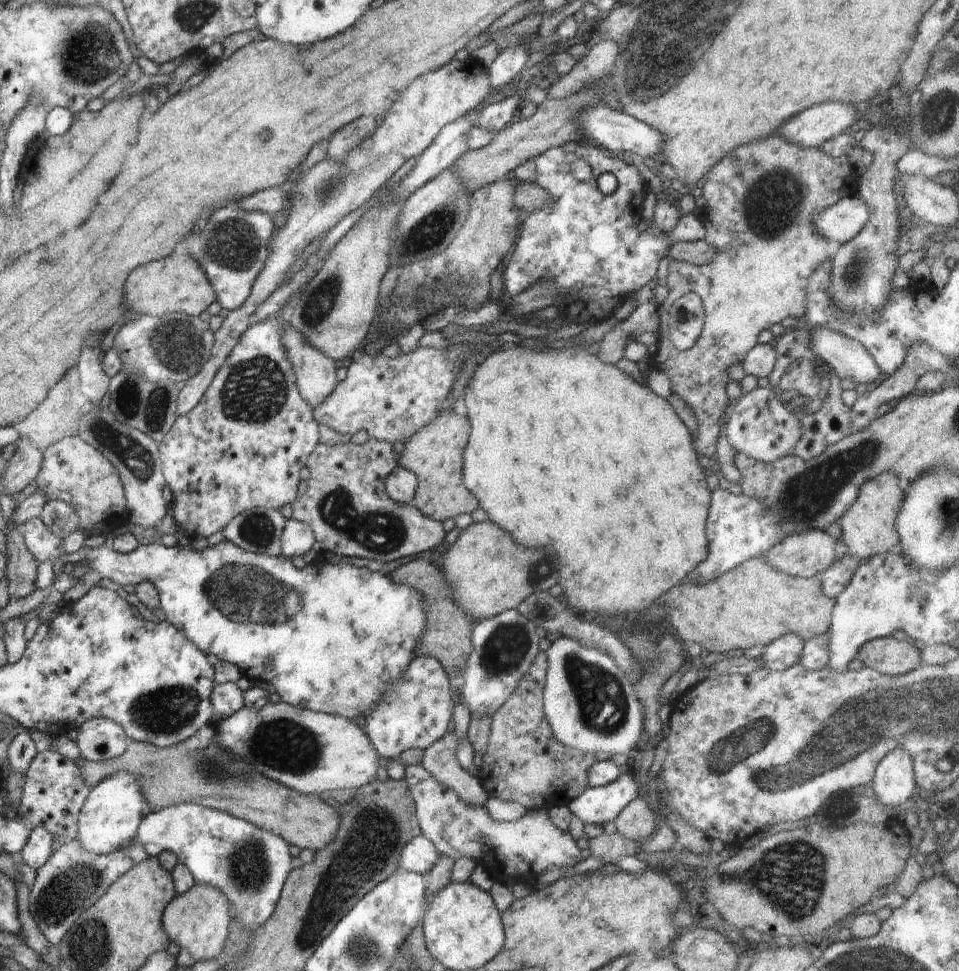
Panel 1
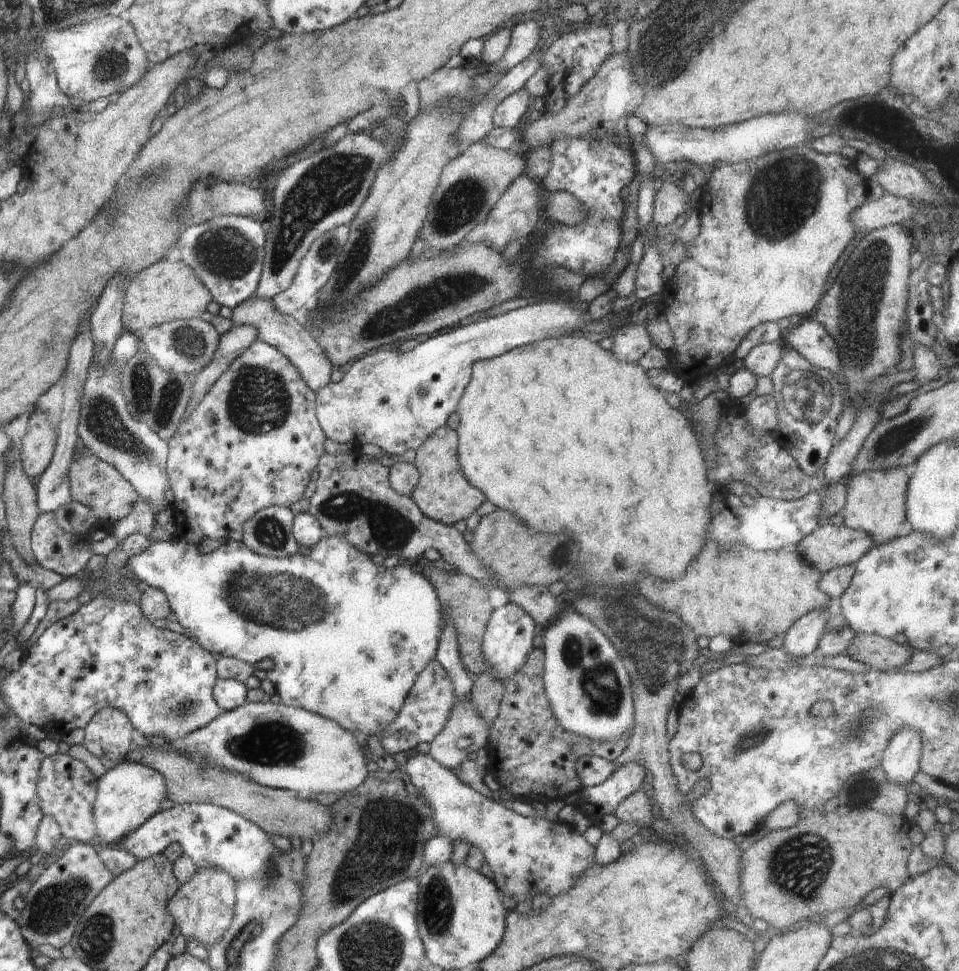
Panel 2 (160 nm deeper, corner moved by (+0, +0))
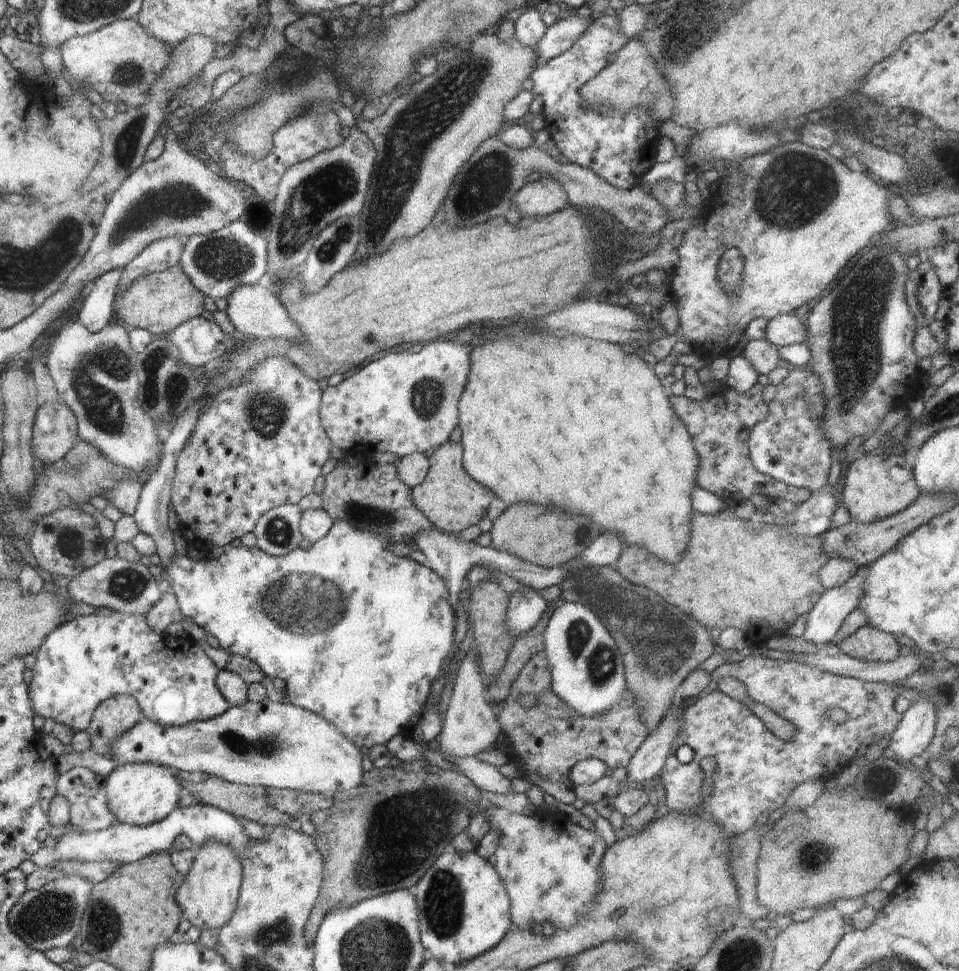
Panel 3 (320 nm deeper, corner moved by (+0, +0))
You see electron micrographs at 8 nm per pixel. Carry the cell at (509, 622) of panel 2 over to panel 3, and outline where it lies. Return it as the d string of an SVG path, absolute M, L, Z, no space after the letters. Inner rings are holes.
M520 587L509 597L506 622L512 638L528 632L547 610L547 601L532 587Z

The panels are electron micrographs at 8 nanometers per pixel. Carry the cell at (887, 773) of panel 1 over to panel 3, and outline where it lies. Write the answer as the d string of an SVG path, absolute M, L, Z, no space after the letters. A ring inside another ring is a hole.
M918 697L906 710L893 730L889 740L888 755L905 764L910 764L913 756L924 755L935 735L937 725L937 706L928 697Z

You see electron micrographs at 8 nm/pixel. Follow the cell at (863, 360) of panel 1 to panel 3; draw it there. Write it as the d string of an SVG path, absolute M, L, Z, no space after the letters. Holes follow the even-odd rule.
M780 313L768 321L764 338L778 348L790 343L804 343L807 328L795 313Z

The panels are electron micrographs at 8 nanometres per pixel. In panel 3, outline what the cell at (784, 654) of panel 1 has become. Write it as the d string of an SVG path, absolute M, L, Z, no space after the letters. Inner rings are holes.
M868 566L860 568L839 587L825 589L824 594L811 608L808 616L804 640L814 644L828 644L841 629L846 617L858 608L864 596L864 581Z

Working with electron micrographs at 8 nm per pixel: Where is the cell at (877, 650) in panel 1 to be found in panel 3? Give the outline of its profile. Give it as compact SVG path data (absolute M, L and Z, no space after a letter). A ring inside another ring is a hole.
M866 624L856 630L856 632L845 636L835 648L839 648L846 656L853 659L876 662L895 661L900 656L901 648L901 645L896 640L897 637L893 634L878 630L873 626Z

